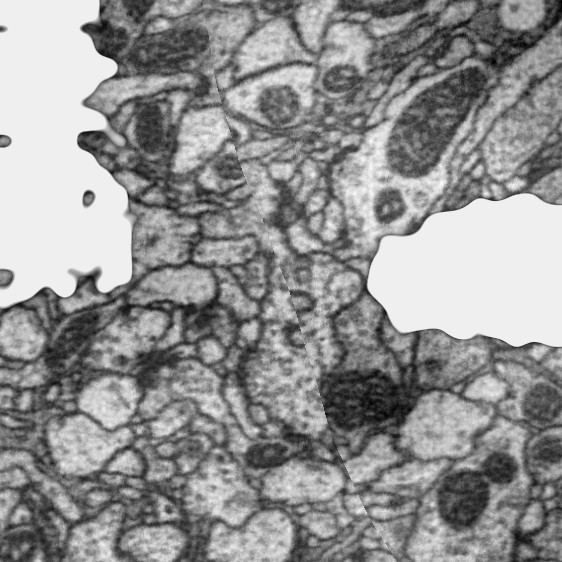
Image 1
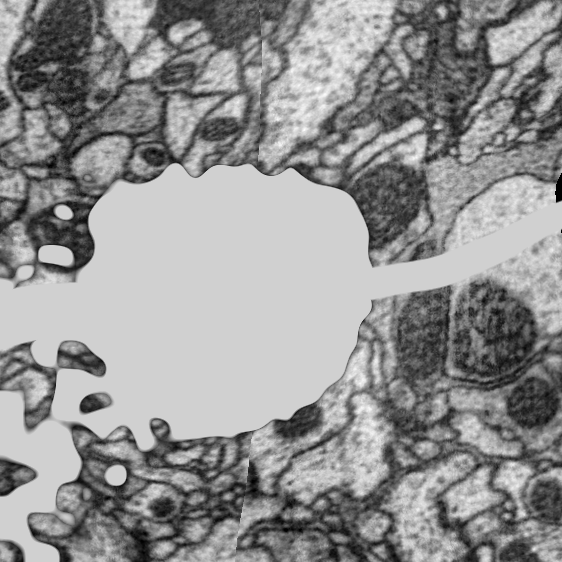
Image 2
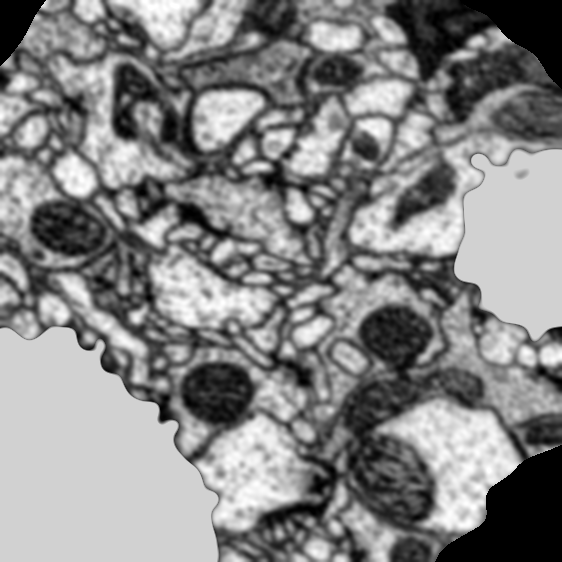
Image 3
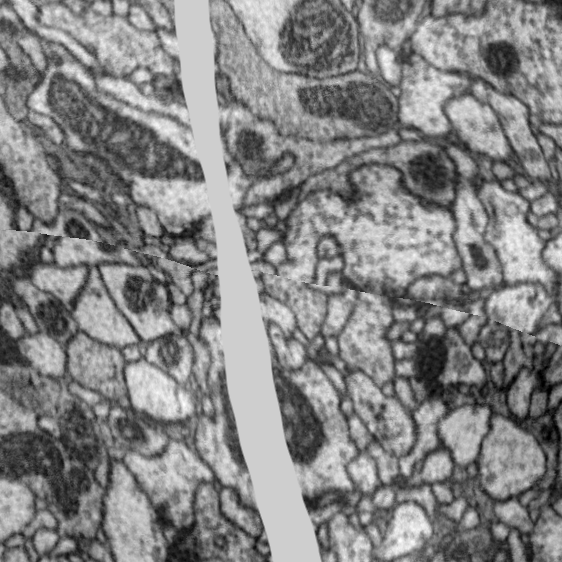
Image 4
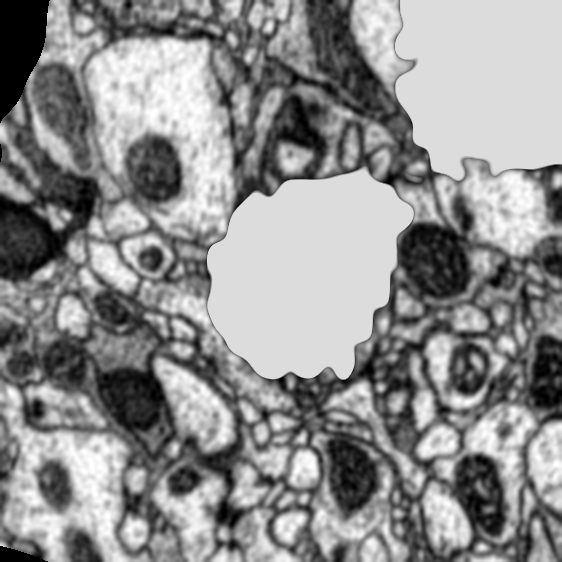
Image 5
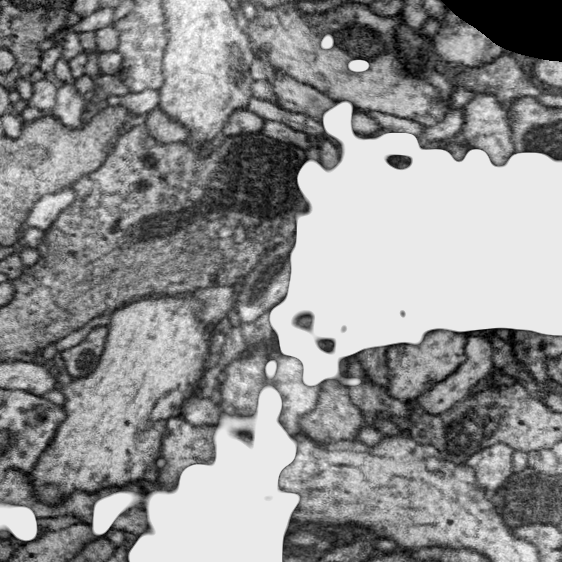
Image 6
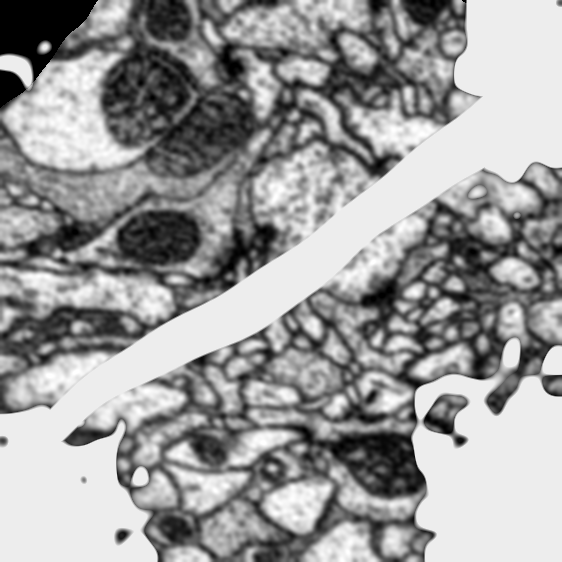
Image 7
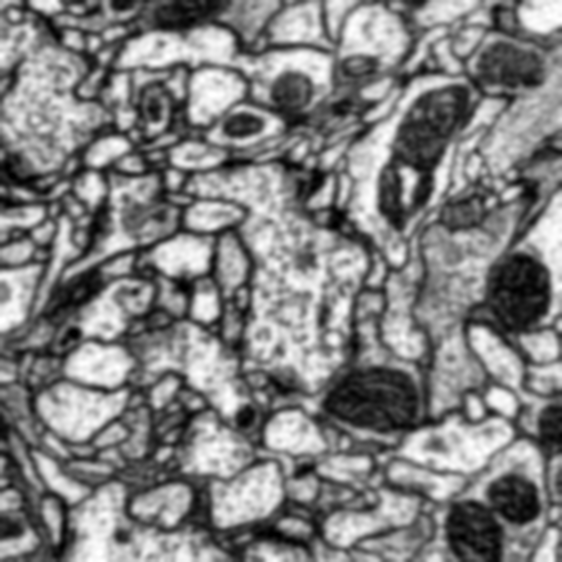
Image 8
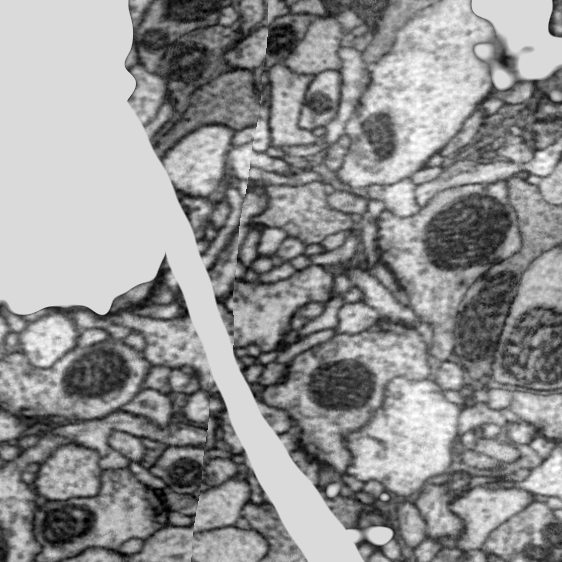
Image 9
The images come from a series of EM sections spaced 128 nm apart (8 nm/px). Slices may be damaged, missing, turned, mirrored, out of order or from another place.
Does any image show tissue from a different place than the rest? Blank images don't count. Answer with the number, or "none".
6

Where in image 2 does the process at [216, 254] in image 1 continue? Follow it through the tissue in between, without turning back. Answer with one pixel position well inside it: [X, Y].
[347, 17]

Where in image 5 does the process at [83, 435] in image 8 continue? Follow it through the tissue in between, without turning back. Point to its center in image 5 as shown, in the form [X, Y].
[447, 525]

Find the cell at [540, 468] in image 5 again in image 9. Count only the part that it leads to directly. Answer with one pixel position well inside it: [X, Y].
[173, 548]

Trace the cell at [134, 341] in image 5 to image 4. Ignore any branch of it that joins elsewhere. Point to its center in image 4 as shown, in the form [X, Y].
[92, 363]

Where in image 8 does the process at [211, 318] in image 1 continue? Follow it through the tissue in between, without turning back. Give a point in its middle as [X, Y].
[173, 298]

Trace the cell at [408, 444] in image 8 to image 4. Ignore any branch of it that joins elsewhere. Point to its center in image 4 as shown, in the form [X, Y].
[425, 89]

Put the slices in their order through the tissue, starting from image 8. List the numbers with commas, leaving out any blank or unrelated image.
8, 1, 4, 7, 2, 9, 3, 5

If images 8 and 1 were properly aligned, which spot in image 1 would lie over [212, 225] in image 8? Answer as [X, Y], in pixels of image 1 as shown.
[215, 262]

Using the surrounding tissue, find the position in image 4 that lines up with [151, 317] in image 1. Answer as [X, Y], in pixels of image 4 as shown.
[369, 406]

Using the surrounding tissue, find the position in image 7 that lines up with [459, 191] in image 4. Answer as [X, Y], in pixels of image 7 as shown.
[338, 142]

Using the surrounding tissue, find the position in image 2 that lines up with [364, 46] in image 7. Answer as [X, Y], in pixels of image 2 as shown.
[376, 519]

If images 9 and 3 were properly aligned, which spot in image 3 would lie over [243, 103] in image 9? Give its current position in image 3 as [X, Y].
[311, 77]

